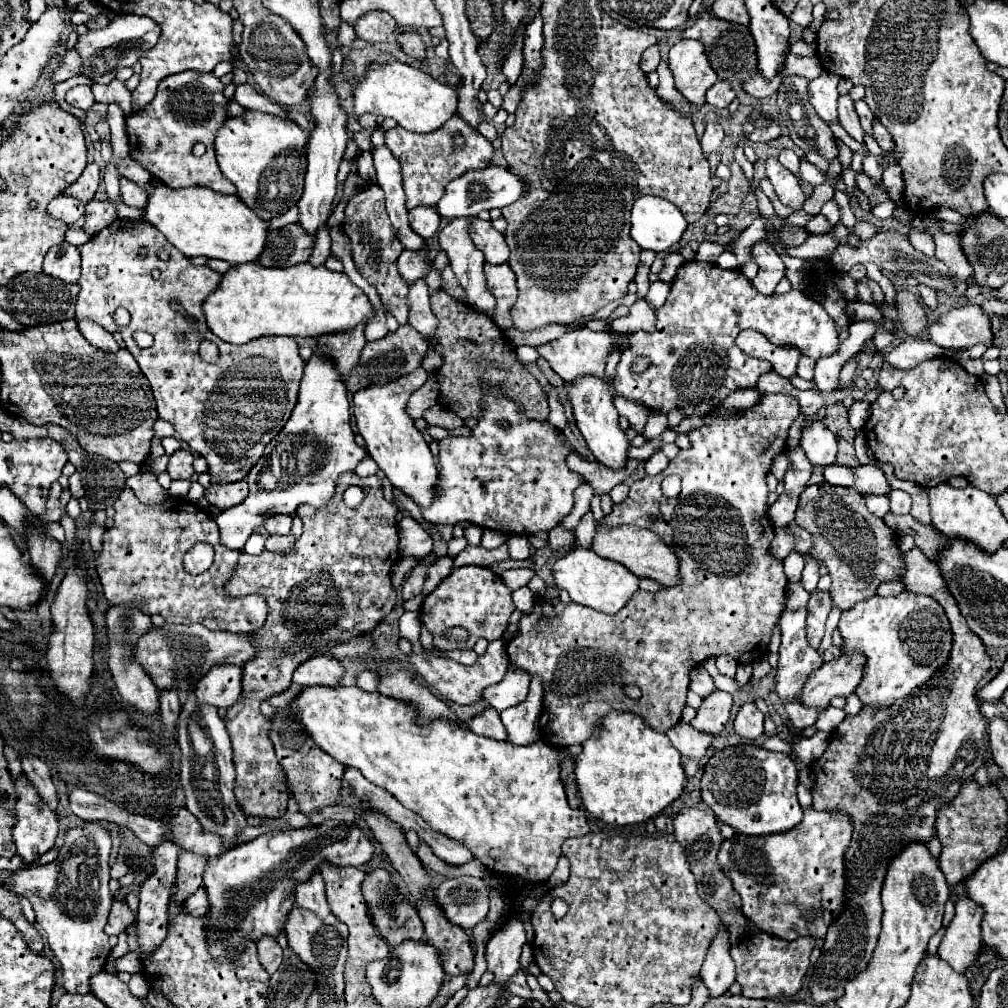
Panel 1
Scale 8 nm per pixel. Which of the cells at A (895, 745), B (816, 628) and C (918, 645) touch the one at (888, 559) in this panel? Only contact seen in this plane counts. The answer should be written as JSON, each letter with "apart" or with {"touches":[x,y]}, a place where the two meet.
{"A":{"touches":[902,563]},"B":{"touches":[831,597]},"C":{"touches":[858,601]}}

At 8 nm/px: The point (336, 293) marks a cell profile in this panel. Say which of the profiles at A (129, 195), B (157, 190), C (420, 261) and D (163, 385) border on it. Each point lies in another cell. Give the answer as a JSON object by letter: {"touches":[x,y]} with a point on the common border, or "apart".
{"A":"apart","B":{"touches":[245,263]},"C":"apart","D":{"touches":[223,339]}}

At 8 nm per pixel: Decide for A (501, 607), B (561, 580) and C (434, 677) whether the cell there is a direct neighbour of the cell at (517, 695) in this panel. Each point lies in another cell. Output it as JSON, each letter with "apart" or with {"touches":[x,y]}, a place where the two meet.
{"A":"apart","B":"apart","C":{"touches":[495,683]}}

